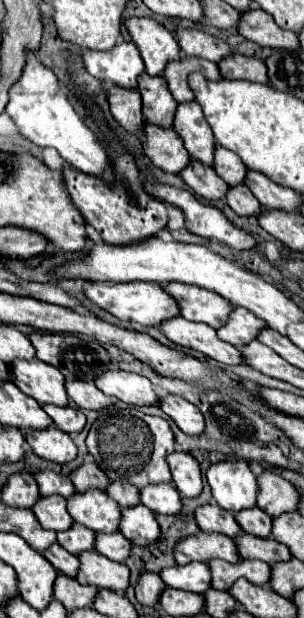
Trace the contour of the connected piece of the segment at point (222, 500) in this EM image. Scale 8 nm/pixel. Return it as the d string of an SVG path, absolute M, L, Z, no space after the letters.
M226 460L216 462L206 472L214 500L228 512L256 508L258 480L248 462Z

